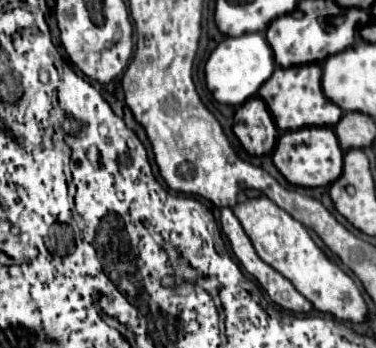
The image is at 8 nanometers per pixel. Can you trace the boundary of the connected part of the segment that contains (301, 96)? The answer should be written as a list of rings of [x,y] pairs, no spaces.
[[[309,63],[301,67],[277,67],[277,71],[273,71],[273,75],[261,85],[259,95],[281,131],[295,131],[301,127],[333,127],[343,115],[343,111],[321,91],[319,63]]]

